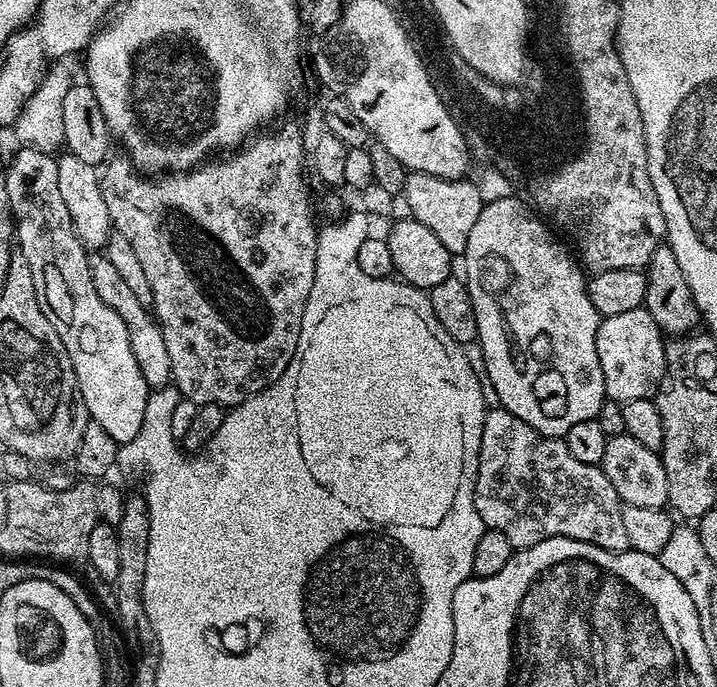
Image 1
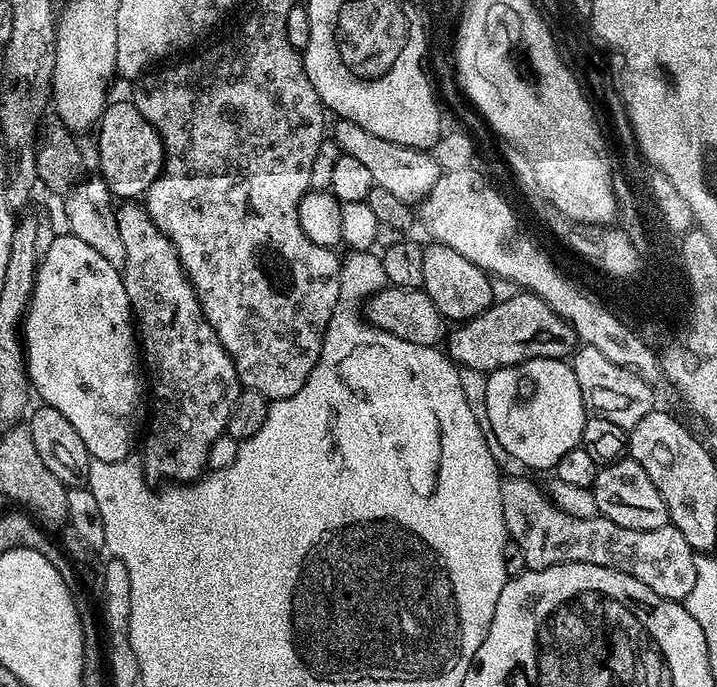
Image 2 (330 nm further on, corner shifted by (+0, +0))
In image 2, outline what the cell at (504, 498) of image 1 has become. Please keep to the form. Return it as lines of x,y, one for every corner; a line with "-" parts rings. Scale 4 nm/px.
512,476
500,485
502,490
502,514
506,522
506,530
511,543
522,550
525,569
537,572
555,564
593,564
618,570
622,574
630,574
650,586
654,594
662,594
662,598
683,602
694,586
694,562
697,553
692,551
690,542
682,538
682,530
672,523
663,524
658,530
630,530
626,526
618,526
618,522
610,522
606,517
596,515
592,518
576,518
564,513
557,506
543,487
524,476

